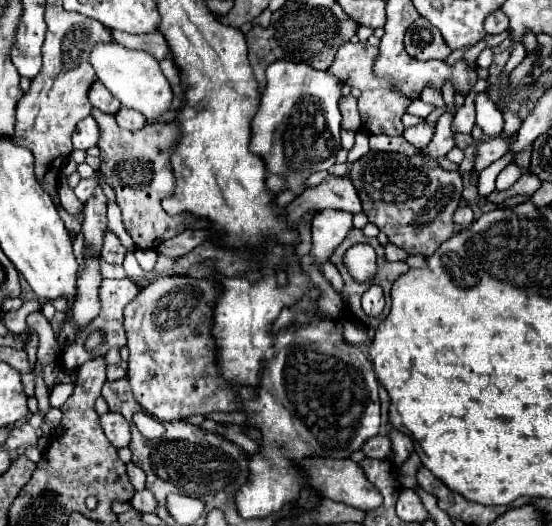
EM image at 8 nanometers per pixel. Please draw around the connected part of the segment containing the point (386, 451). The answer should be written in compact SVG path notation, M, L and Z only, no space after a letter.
M388 434L386 436L374 436L374 438L370 438L364 444L362 452L368 458L380 458L380 460L392 460L392 456L394 456L392 454L392 442L390 442Z

